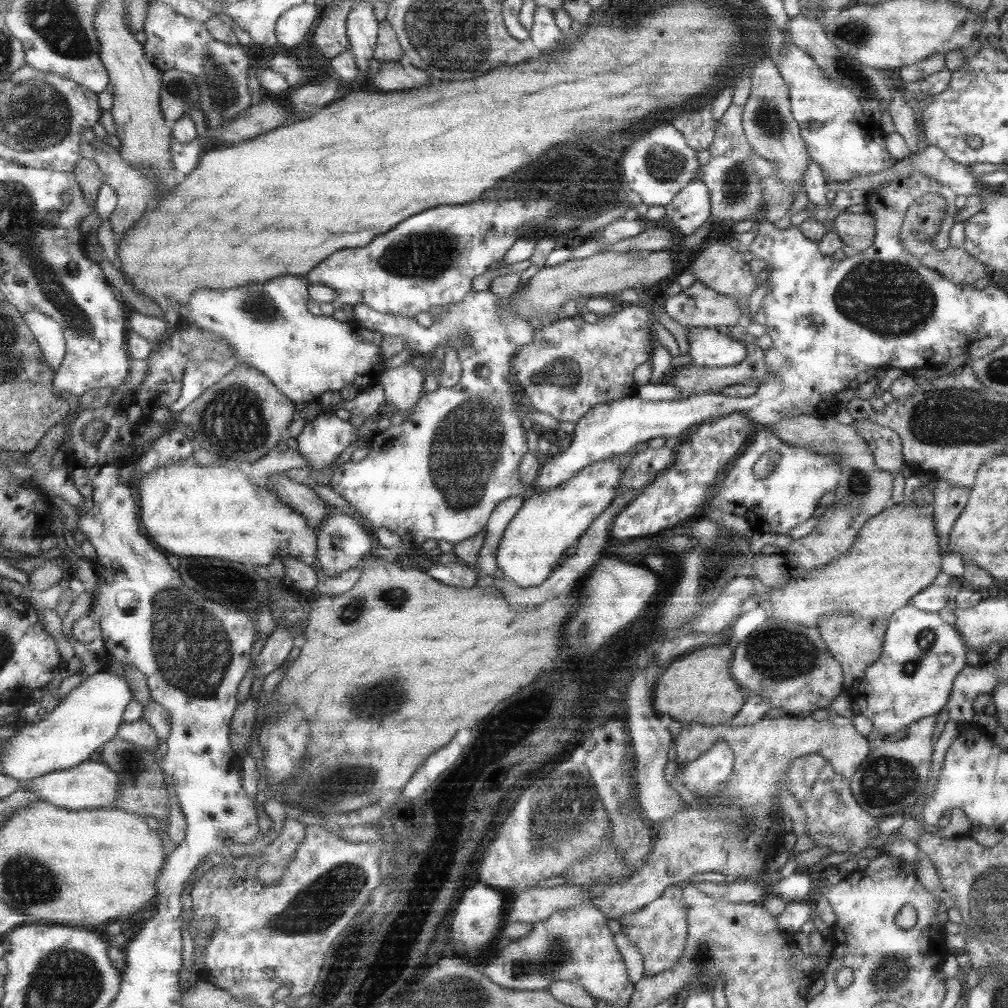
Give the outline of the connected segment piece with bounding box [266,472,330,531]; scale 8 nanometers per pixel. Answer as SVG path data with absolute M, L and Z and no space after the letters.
M285 472L270 476L266 487L271 491L279 494L285 503L288 503L294 510L304 514L308 518L308 522L320 531L324 526L324 522L330 516L330 507L326 500L320 498L320 494L316 490L310 488L306 484L298 484L294 480L290 480Z

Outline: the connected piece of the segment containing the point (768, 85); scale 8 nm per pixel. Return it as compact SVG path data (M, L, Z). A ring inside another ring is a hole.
M766 56L760 62L756 62L751 80L749 97L746 104L742 106L744 136L753 152L778 166L774 176L778 177L780 182L782 180L782 184L783 180L786 180L784 188L788 184L797 193L804 188L805 170L811 158L808 156L800 126L791 113L788 85L781 77L775 62Z

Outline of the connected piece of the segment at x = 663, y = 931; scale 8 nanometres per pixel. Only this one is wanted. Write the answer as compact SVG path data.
M674 885L668 887L654 902L637 910L636 913L620 917L620 924L626 938L638 948L644 958L644 976L650 978L673 968L684 950L687 936L687 906L684 904L683 889Z

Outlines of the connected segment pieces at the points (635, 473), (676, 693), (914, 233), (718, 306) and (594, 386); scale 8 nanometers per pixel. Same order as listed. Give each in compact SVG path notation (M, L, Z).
M666 446L639 450L622 473L616 489L616 498L626 490L644 489L657 478L658 474L668 469L674 462L675 454L675 450Z
M710 646L702 650L695 650L684 655L678 662L670 664L666 672L660 676L658 684L653 688L653 708L659 715L668 715L679 723L700 722L708 726L717 726L732 721L740 708L744 705L747 696L742 696L742 690L730 676L730 660L732 660L732 648L728 646Z
M924 194L912 202L901 227L899 235L901 246L914 255L923 266L936 270L944 279L962 284L962 286L974 285L976 280L990 276L987 267L982 262L973 258L963 248L948 247L944 250L938 250L933 246L933 239L937 236L942 220L945 218L946 208L947 200L940 194Z
M697 281L680 293L668 297L664 313L686 328L724 330L745 320L744 312L732 298Z
M621 303L614 314L600 316L595 324L588 323L582 316L560 318L541 329L535 329L531 344L519 349L511 360L511 375L521 398L526 398L529 409L550 414L560 422L577 423L596 405L637 396L634 372L640 364L649 362L653 352L650 310L639 303Z

